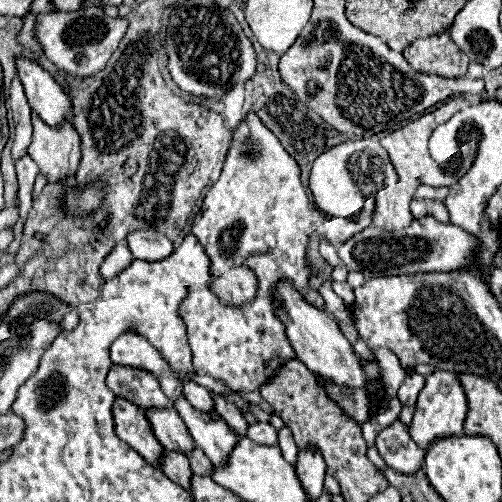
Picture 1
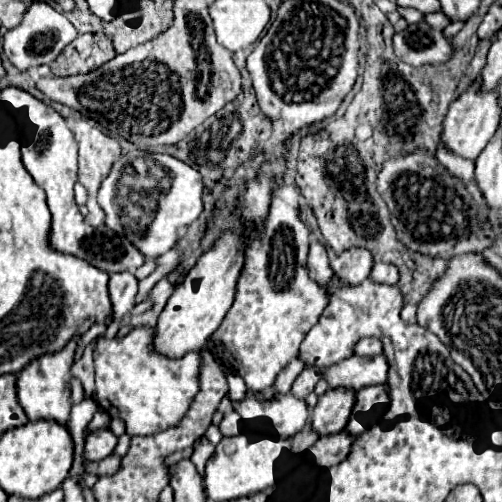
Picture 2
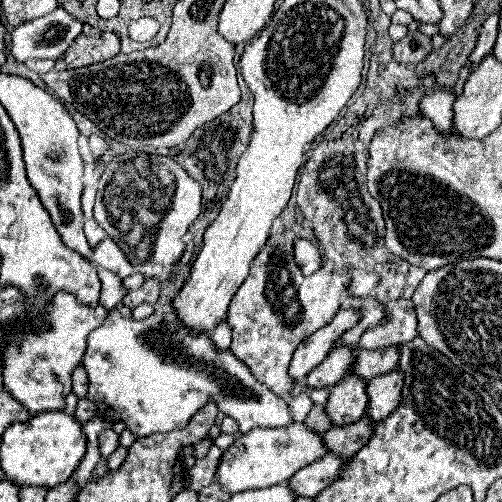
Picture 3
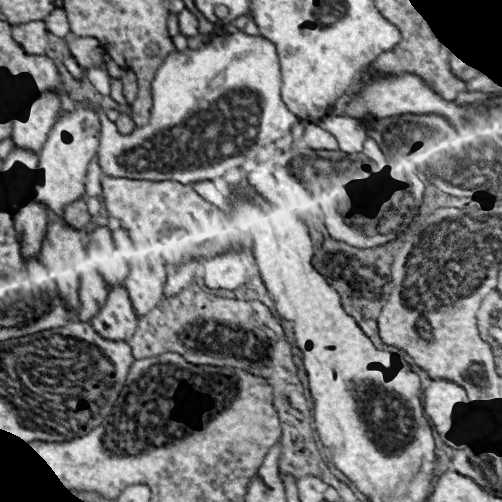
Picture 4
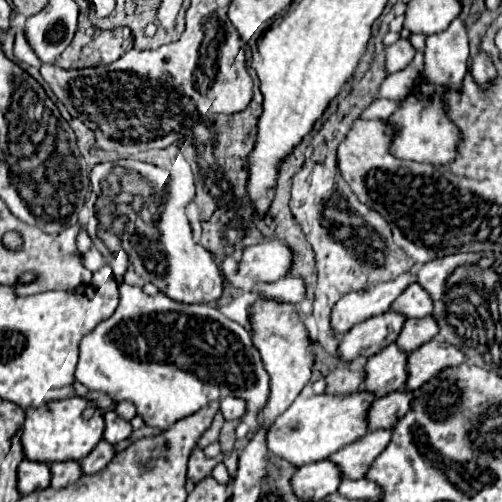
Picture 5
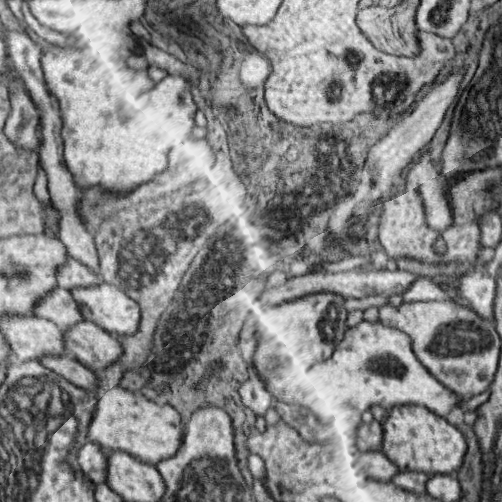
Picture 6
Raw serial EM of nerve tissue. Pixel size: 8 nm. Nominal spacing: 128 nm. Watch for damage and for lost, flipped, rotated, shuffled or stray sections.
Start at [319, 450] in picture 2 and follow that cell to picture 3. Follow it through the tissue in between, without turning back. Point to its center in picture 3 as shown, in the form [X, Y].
[342, 441]

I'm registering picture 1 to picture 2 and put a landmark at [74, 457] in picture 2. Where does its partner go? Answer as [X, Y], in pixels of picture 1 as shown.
[415, 463]

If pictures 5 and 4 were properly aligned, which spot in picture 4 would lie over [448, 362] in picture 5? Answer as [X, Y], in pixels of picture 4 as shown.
[45, 317]

